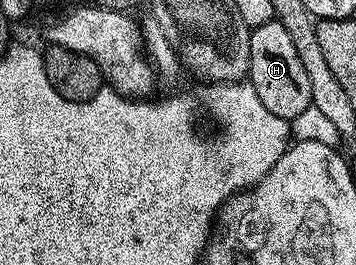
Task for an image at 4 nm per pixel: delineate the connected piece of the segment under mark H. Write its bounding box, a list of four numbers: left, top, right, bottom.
[247,20,312,120]

